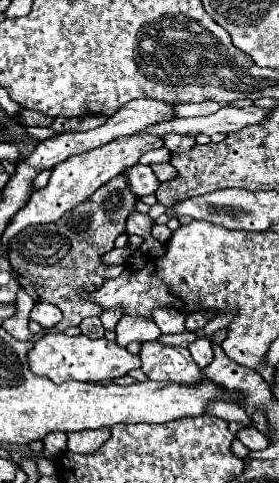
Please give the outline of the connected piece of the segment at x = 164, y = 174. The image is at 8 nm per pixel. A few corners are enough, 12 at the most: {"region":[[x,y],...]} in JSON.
{"region":[[152,164],[160,182],[174,180],[178,170],[172,164]]}

